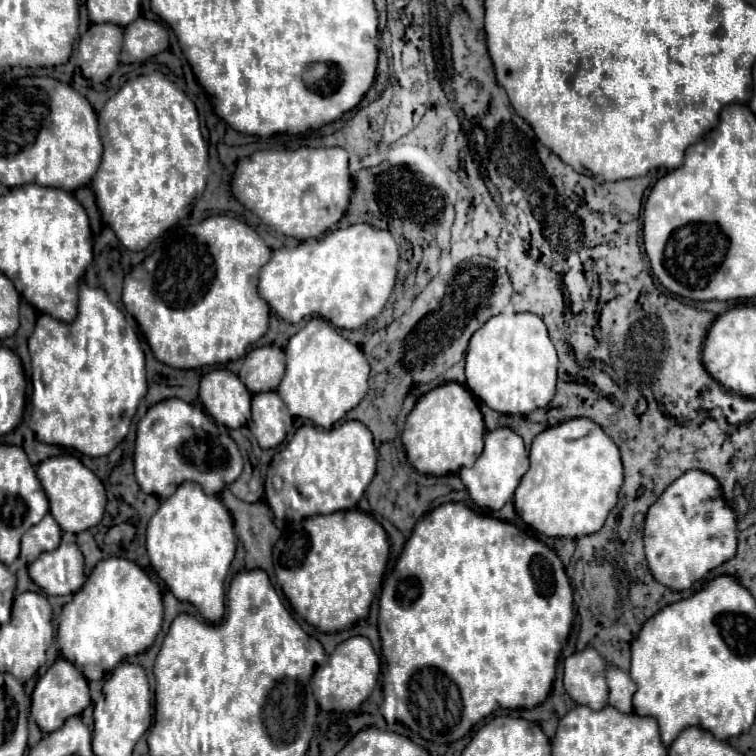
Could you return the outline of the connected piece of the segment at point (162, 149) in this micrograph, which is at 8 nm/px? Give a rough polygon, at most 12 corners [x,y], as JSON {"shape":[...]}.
{"shape":[[162,73],[98,113],[92,191],[130,251],[208,179],[196,105]]}

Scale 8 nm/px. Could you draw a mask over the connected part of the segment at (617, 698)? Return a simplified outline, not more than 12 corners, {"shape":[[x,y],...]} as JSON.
{"shape":[[608,667],[608,703],[632,711],[636,683],[626,671]]}

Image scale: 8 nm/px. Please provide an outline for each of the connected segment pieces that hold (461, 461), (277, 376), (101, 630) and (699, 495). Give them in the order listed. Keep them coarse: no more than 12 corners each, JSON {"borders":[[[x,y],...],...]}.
{"borders":[[[452,381],[408,413],[402,443],[416,471],[474,465],[486,427]],[[274,345],[246,355],[240,379],[250,393],[276,391],[286,361]],[[100,561],[62,607],[60,655],[88,681],[146,651],[158,585],[134,561]],[[704,471],[648,509],[654,579],[690,589],[736,553],[736,519]]]}

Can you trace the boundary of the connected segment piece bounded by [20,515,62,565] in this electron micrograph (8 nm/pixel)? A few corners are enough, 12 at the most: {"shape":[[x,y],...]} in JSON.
{"shape":[[52,515],[22,535],[20,559],[30,565],[38,553],[54,551],[62,531]]}

